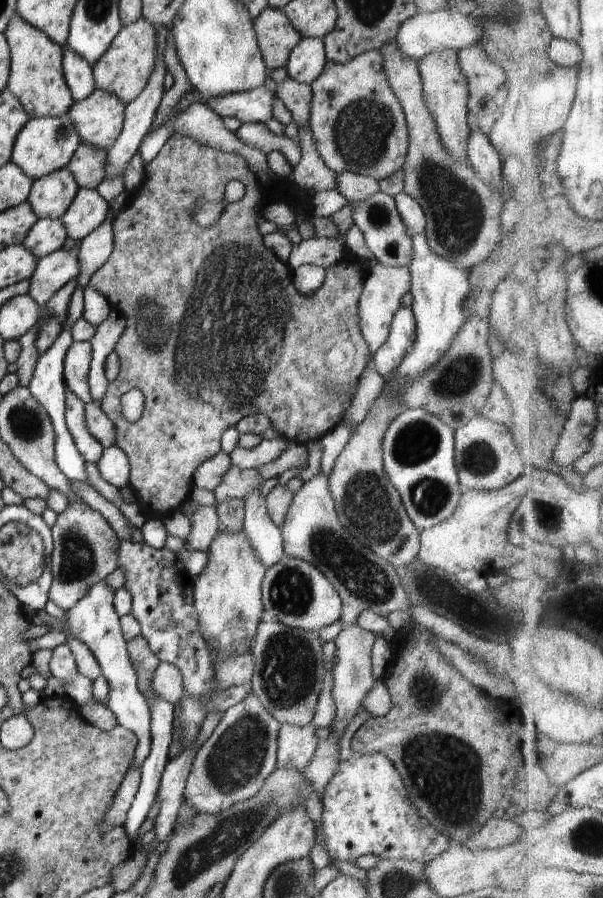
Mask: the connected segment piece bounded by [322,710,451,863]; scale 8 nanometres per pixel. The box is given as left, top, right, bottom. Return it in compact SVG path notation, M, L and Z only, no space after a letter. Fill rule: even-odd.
M360 710L339 732L338 766L322 800L322 833L330 861L354 863L360 856L374 854L386 860L432 862L448 850L451 840L420 818L418 810L408 800L406 786L390 758L382 753L358 756L350 748L354 734L368 720L370 714Z

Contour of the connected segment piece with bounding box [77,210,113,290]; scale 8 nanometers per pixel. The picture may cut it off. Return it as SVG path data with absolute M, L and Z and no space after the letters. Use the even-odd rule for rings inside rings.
M110 210L108 214L106 221L87 238L80 241L77 248L81 264L77 286L83 290L86 284L89 284L92 274L96 270L100 270L100 267L108 261L113 252L113 217Z

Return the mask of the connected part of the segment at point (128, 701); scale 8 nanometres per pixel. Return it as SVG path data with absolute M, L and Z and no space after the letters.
M100 580L90 588L88 594L78 604L66 611L66 620L64 622L54 620L42 608L42 610L35 613L31 619L31 624L39 627L48 624L48 626L52 626L55 630L60 630L60 632L62 632L60 624L68 624L68 634L72 634L74 638L84 642L90 649L90 652L100 664L102 676L110 684L110 694L108 695L106 706L114 713L118 724L126 728L126 730L134 732L136 738L138 738L138 746L135 748L135 757L131 762L131 766L140 768L151 751L151 716L150 711L147 709L146 698L138 688L137 676L129 659L126 640L120 624L120 616L118 616L113 606L115 593L116 590L112 590L110 586L106 586L104 580Z

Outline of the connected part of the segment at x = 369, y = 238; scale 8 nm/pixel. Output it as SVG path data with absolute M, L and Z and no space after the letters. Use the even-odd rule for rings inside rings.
M380 192L367 197L364 201L350 203L349 206L353 211L354 225L362 232L366 247L374 259L382 265L410 268L410 260L412 260L411 239L406 231L406 226L399 218L393 198Z

